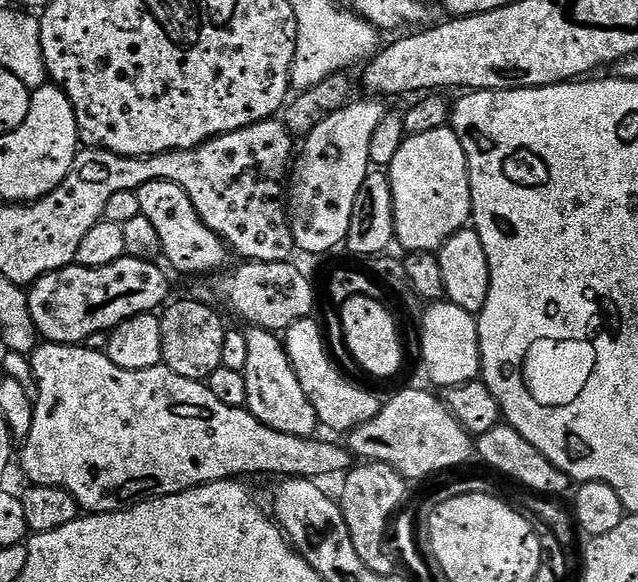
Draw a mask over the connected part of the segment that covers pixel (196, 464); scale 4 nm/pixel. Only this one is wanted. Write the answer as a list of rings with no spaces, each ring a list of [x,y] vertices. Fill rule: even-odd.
[[[40,342],[39,346],[31,352],[30,362],[32,373],[35,375],[35,383],[38,387],[35,399],[35,416],[31,432],[28,433],[23,447],[23,471],[27,474],[27,483],[36,487],[60,487],[70,491],[72,497],[79,502],[80,508],[87,513],[102,513],[105,511],[121,511],[135,506],[136,503],[146,503],[148,499],[160,499],[166,495],[176,495],[182,491],[188,491],[194,487],[204,487],[207,483],[216,483],[222,479],[239,479],[247,477],[243,475],[279,475],[278,477],[290,477],[293,479],[309,479],[312,481],[324,481],[330,475],[346,476],[353,466],[353,455],[346,446],[338,447],[335,443],[326,443],[320,437],[302,439],[293,437],[289,433],[277,433],[269,429],[257,417],[253,417],[250,411],[243,407],[230,407],[218,399],[208,387],[206,382],[189,377],[181,377],[173,373],[165,365],[153,369],[141,369],[130,371],[113,365],[106,353],[102,350],[94,351],[91,345],[72,345],[70,343]]]

